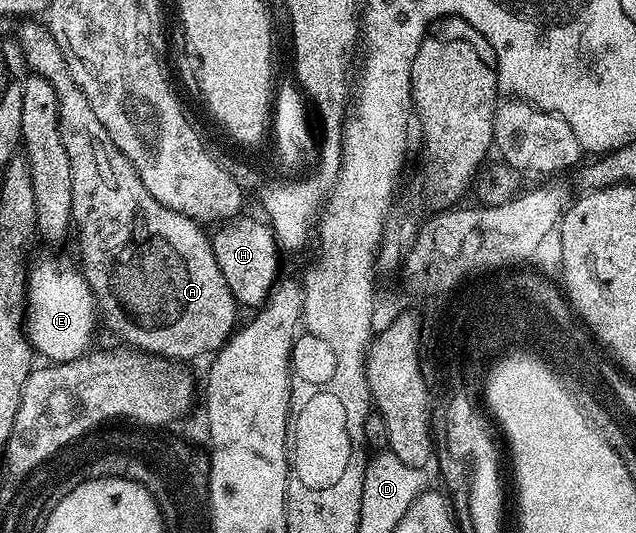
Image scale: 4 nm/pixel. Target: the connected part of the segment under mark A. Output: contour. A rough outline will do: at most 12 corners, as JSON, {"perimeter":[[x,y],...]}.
{"perimeter":[[46,24],[17,33],[57,93],[71,219],[98,312],[187,363],[237,302],[204,226],[141,183]]}

